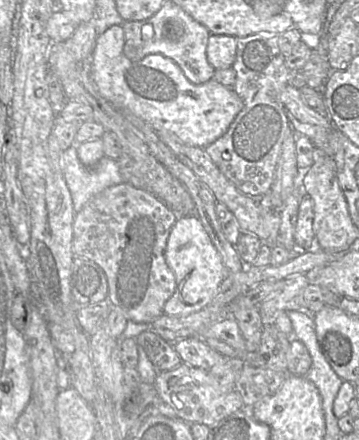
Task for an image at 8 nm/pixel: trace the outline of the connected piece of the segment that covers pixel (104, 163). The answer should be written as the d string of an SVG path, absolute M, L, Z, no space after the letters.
M73 144L60 155L60 167L70 191L75 213L105 189L123 183L116 160L103 156L93 168L82 165Z

